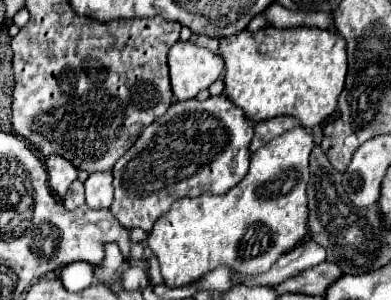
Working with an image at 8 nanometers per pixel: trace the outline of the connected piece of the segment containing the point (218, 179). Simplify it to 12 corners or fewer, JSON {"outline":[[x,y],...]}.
{"outline":[[174,102],[114,164],[110,212],[150,232],[246,176],[254,122]]}

